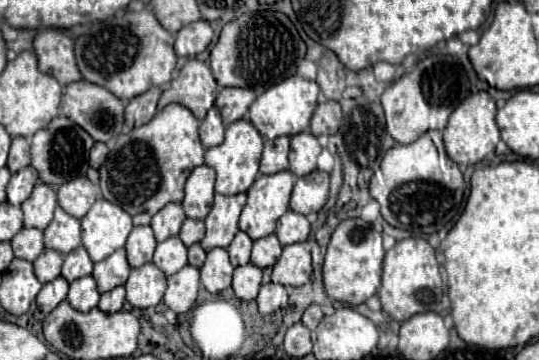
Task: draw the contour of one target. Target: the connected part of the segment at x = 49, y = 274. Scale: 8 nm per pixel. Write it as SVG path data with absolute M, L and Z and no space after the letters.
M45 248L37 260L33 262L33 268L35 268L35 276L39 282L51 282L55 280L59 274L61 274L61 266L63 266L63 256L55 250L49 250Z

